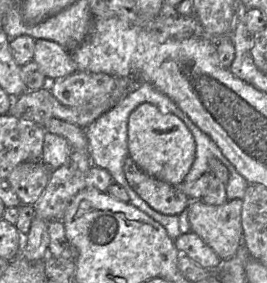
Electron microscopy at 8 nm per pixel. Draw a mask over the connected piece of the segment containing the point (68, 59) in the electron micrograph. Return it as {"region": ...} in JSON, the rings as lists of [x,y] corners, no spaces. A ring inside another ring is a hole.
{"region":[[[35,40],[33,61],[47,78],[47,85],[77,70],[71,51],[51,40]]]}

